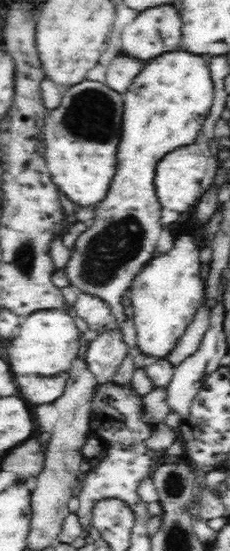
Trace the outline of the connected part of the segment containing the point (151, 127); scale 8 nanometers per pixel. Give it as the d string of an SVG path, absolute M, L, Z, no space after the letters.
M181 49L164 52L149 60L122 99L124 126L118 142L116 174L110 190L97 204L94 222L78 236L64 267L69 286L104 302L112 320L119 324L129 316L125 302L130 289L138 274L157 256L158 238L164 232L163 208L154 182L158 163L166 155L196 143L212 108L214 86L209 61Z

